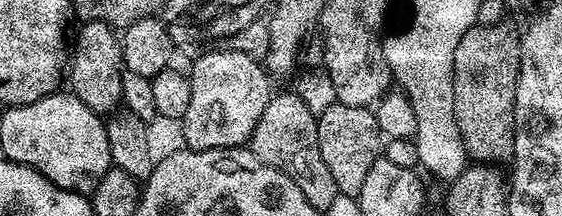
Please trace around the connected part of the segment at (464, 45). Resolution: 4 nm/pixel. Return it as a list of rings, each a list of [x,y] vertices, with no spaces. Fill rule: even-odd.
[[[506,22],[496,25],[477,23],[469,28],[464,38],[456,42],[456,58],[452,62],[452,102],[456,114],[456,126],[460,126],[467,157],[482,166],[509,165],[514,158],[514,107],[522,41],[519,29],[509,28],[508,24]]]

